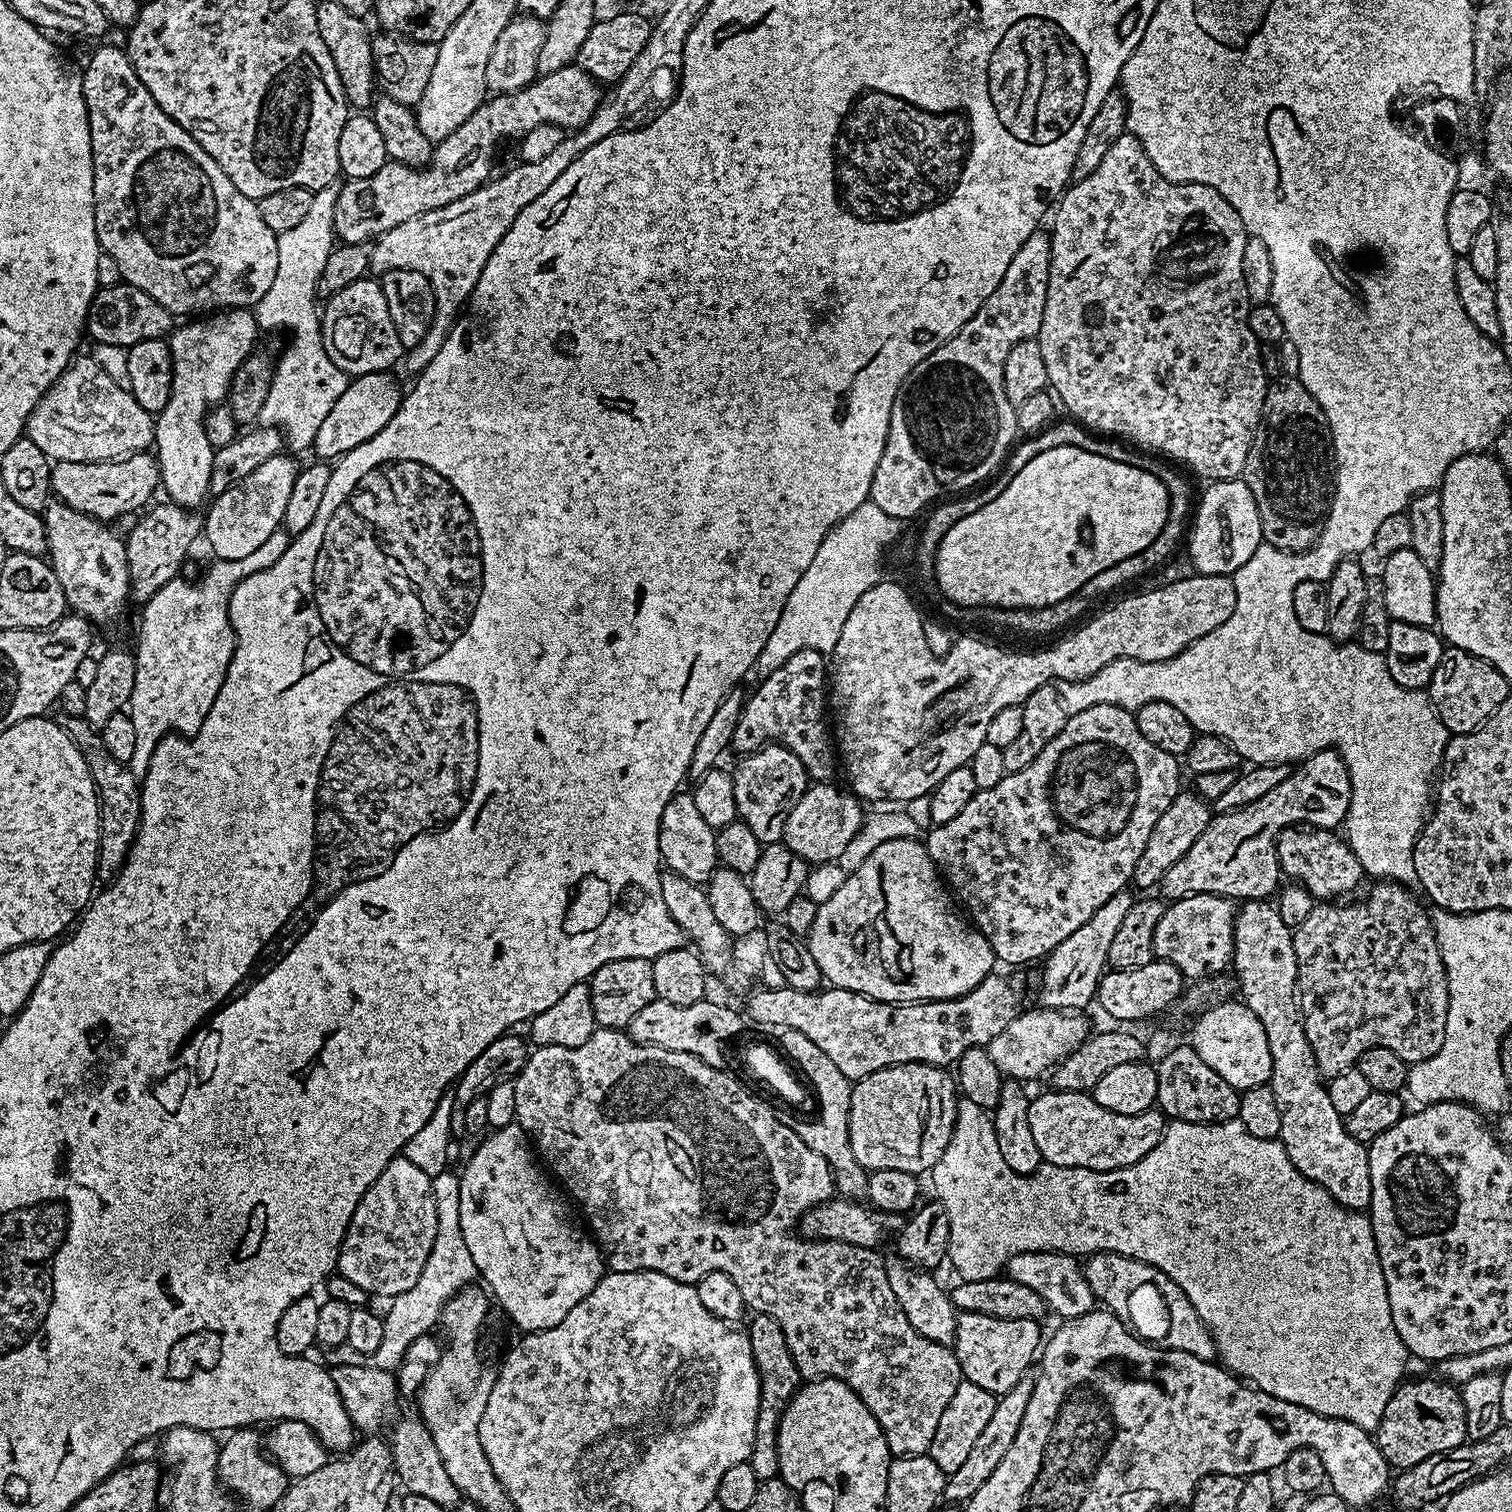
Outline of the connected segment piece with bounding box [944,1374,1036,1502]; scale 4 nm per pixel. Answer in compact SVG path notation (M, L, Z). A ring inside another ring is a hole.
M1026 1374L1009 1392L1005 1392L997 1399L994 1414L990 1414L990 1422L986 1422L982 1434L978 1434L974 1446L968 1451L966 1462L962 1462L962 1466L958 1466L958 1470L947 1473L944 1481L945 1501L966 1502L974 1494L978 1494L978 1490L982 1490L982 1486L986 1486L990 1474L994 1474L994 1470L998 1470L998 1462L1002 1462L1002 1458L1006 1458L1006 1450L1010 1450L1010 1446L1014 1446L1014 1437L1018 1434L1018 1426L1022 1426L1022 1414L1026 1414L1026 1406L1030 1402L1030 1394L1035 1385L1035 1375Z

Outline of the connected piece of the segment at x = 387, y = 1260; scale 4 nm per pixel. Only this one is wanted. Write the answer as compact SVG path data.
M401 1154L362 1194L362 1202L358 1202L340 1244L335 1271L373 1297L406 1294L422 1278L422 1266L430 1258L434 1234L438 1234L438 1206L434 1202L432 1177Z

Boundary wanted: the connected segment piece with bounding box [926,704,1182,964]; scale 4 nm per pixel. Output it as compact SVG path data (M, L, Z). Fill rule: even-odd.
M1109 704L1090 706L1081 712L1071 713L1062 734L1058 734L1054 742L1047 744L1046 750L1042 750L1038 758L1030 762L1030 766L1008 773L1002 778L1002 782L998 782L998 786L979 789L974 798L966 802L966 807L962 810L962 814L958 814L958 818L950 818L950 822L935 825L927 833L928 857L935 862L947 887L955 893L958 900L960 895L959 903L961 905L964 903L968 907L967 915L971 923L975 924L990 942L997 961L1004 963L1005 960L1008 964L1028 964L1031 960L1043 961L1049 952L1053 952L1062 942L1066 942L1066 938L1070 938L1070 934L1074 934L1074 930L1078 930L1082 922L1090 922L1090 914L1094 914L1094 910L1098 910L1098 906L1102 906L1106 898L1114 898L1114 894L1123 892L1129 887L1134 866L1138 866L1138 858L1142 850L1146 850L1146 842L1150 838L1150 830L1154 830L1154 822L1162 818L1162 810L1166 810L1166 806L1170 806L1170 802L1174 802L1174 798L1182 790L1180 768L1182 772L1182 764L1177 757L1166 754L1166 750L1158 750L1158 746L1152 745L1142 735L1142 730L1138 730L1136 725L1136 717L1129 709Z

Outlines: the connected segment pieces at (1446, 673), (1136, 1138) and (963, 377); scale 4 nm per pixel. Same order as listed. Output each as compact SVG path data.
M1445 647L1426 689L1438 718L1442 718L1449 733L1473 732L1485 724L1510 695L1510 682L1494 665L1461 648Z
M1047 1090L1029 1099L1030 1134L1038 1145L1041 1161L1067 1168L1089 1168L1105 1172L1137 1164L1162 1138L1166 1117L1159 1110L1142 1114L1114 1114L1106 1106L1098 1106L1086 1092L1058 1092Z
M1044 230L1032 232L1030 238L1026 238L1026 242L1022 242L1022 246L1018 246L1018 254L1014 254L1010 266L1006 266L1006 274L1002 274L1002 282L998 282L998 290L994 290L994 294L990 294L990 298L986 298L986 302L982 302L982 306L978 306L974 318L970 318L970 322L963 324L945 344L938 346L938 350L934 350L934 354L922 358L922 362L918 362L918 366L914 366L914 370L910 370L910 374L902 382L902 386L894 398L886 446L882 450L882 458L878 458L878 470L874 470L874 482L868 491L871 504L881 508L884 513L890 514L901 522L907 522L911 516L918 515L920 511L923 513L933 502L939 501L949 494L960 494L965 490L975 489L977 485L987 481L1003 465L1014 441L1017 439L1018 429L1016 427L1015 407L1010 402L1010 398L1006 398L1006 390L1002 390L1002 366L1006 366L1006 354L1010 354L1010 350L1014 350L1014 346L1018 346L1018 342L1039 337L1042 314L1046 310L1046 290L1050 282L1051 253L1051 235Z

